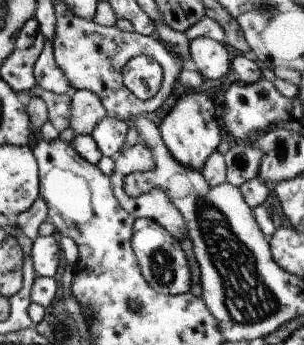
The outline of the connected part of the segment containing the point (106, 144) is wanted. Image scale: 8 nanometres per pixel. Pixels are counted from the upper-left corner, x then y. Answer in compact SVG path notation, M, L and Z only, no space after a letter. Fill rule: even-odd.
M106 116L96 124L91 136L100 153L103 156L111 157L113 154L117 155L121 152L129 127L129 122Z

